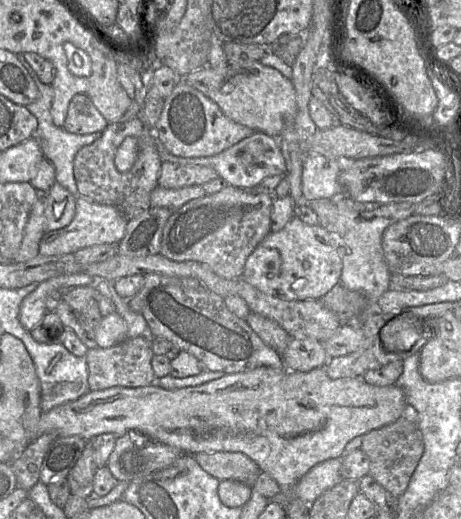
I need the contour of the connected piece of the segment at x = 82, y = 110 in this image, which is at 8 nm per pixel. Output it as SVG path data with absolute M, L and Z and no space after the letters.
M77 94L69 104L67 117L62 128L69 133L88 135L101 133L108 125L109 123L92 100L84 94Z

